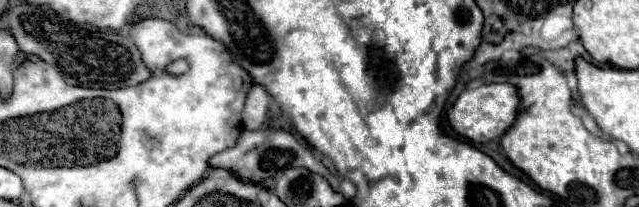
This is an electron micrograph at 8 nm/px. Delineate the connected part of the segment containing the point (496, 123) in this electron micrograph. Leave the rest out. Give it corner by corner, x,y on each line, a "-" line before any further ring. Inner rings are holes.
485,84
473,90
463,90
453,102
453,106
447,110
449,126
461,136
475,144
485,144
489,140
499,138
515,120
519,106
519,96
515,86
511,84

